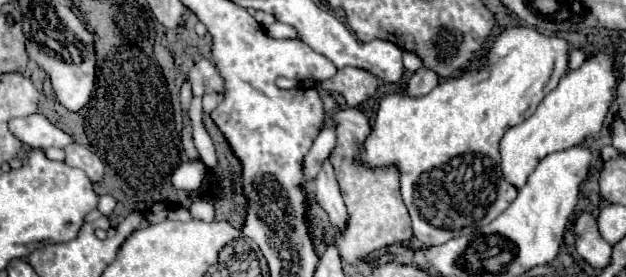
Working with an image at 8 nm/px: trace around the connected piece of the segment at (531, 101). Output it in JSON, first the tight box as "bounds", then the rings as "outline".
{"bounds":[362,26,568,246],"outline":[[[510,26],[488,48],[486,60],[476,68],[452,74],[424,96],[390,94],[380,100],[376,124],[364,142],[362,162],[368,166],[396,164],[402,172],[402,198],[412,218],[414,236],[426,246],[440,246],[452,238],[464,236],[490,224],[516,198],[518,190],[504,178],[500,168],[498,142],[506,128],[524,122],[540,100],[556,88],[560,76],[568,70],[568,42],[562,36],[544,36],[534,28]]]}

